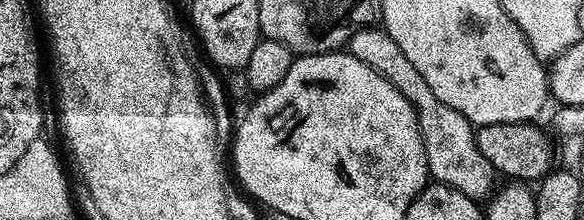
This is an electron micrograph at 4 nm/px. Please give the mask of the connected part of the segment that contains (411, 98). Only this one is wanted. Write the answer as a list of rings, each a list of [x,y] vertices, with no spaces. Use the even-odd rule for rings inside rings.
[[[384,28],[360,29],[349,38],[347,52],[355,59],[359,59],[359,63],[367,63],[371,71],[379,71],[379,75],[383,75],[387,83],[399,87],[401,94],[415,107],[419,131],[423,135],[423,147],[427,151],[430,178],[436,184],[451,187],[475,202],[484,202],[494,192],[495,174],[491,163],[487,163],[487,159],[483,159],[479,151],[473,124],[463,115],[459,115],[455,107],[439,103],[439,99],[431,92],[431,87],[423,83],[423,75],[415,71],[415,66],[407,60],[407,55],[403,55],[399,43],[395,43],[395,39],[391,39],[391,35],[386,33]]]

